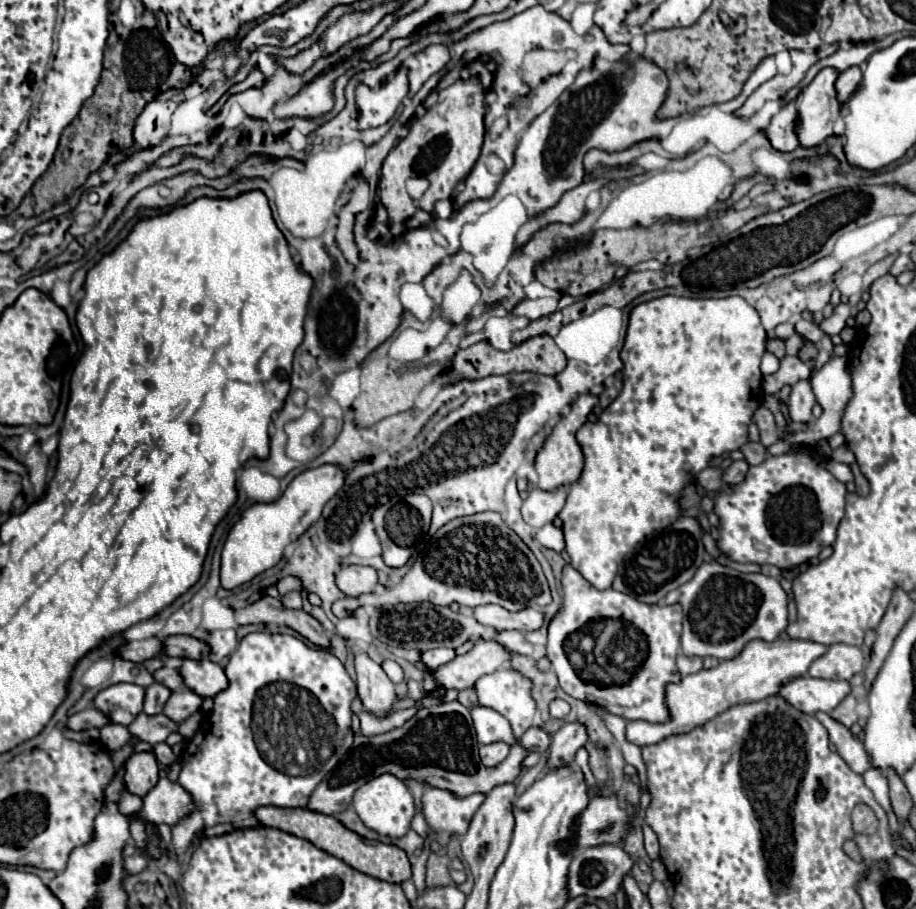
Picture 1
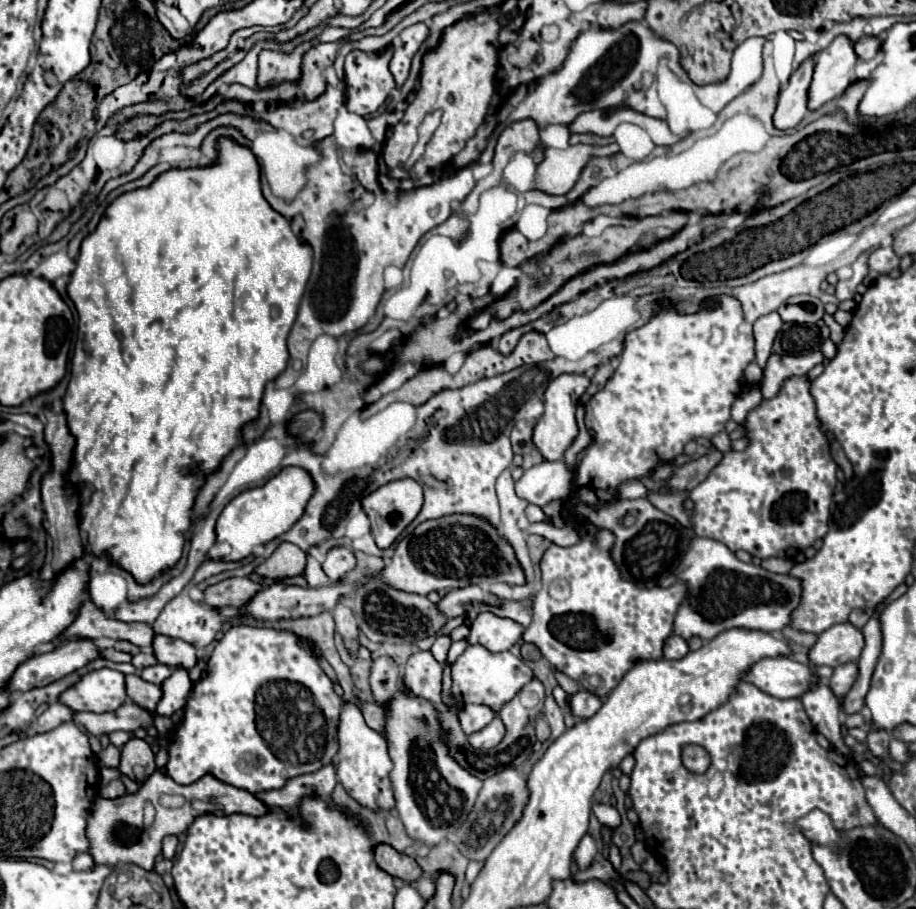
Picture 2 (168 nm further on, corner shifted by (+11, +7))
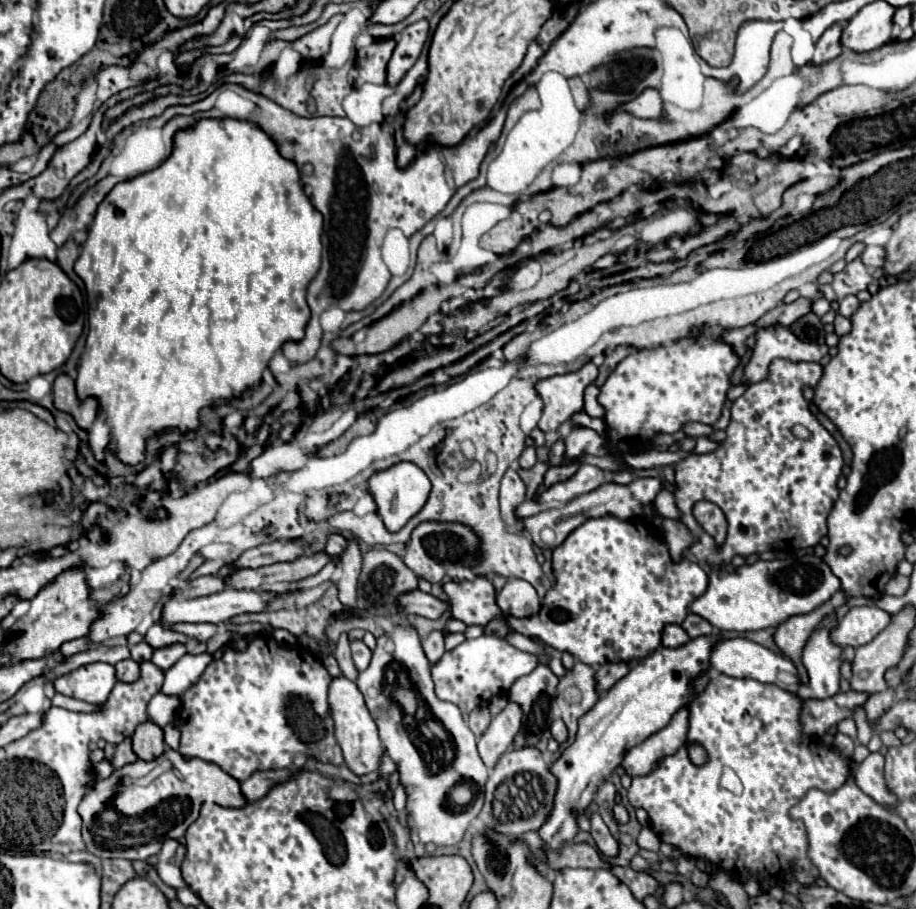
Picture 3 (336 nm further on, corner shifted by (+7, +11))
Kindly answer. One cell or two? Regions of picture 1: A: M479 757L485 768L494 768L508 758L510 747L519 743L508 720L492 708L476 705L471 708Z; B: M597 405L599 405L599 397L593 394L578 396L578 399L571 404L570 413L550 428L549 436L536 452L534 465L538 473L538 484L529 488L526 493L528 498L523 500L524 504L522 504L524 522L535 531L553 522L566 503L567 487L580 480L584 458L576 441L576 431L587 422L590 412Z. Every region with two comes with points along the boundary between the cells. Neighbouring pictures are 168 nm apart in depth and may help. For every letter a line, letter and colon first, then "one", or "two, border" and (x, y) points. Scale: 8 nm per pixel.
A: two, border (479, 745), (501, 741), (509, 747)
B: two, border (534, 486), (546, 491), (553, 491), (562, 485), (566, 487)

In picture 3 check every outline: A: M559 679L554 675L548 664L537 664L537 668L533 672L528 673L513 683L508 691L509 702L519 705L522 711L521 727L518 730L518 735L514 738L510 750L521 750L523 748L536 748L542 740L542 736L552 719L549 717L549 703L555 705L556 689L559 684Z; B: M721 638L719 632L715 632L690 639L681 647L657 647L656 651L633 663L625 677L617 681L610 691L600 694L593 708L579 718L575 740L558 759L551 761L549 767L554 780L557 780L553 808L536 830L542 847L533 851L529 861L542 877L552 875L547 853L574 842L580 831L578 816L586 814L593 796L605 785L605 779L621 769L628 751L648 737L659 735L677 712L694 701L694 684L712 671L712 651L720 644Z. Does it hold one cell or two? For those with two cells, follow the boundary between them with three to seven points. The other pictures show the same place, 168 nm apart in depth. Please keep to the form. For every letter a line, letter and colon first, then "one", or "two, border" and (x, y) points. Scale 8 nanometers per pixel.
A: one
B: one

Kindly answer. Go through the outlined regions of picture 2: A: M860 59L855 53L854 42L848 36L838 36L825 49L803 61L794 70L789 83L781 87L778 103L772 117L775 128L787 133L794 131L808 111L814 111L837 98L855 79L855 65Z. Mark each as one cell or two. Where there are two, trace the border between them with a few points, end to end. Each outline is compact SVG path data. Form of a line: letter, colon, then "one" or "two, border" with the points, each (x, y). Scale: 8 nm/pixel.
A: two, border (814, 56), (807, 101), (807, 107), (810, 110)

